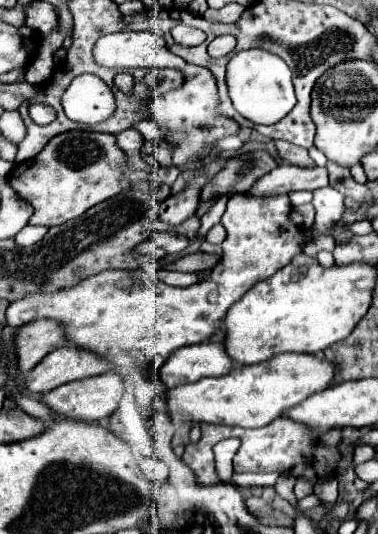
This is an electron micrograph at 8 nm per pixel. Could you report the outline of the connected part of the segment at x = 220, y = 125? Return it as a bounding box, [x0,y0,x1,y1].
[145,65,239,167]

